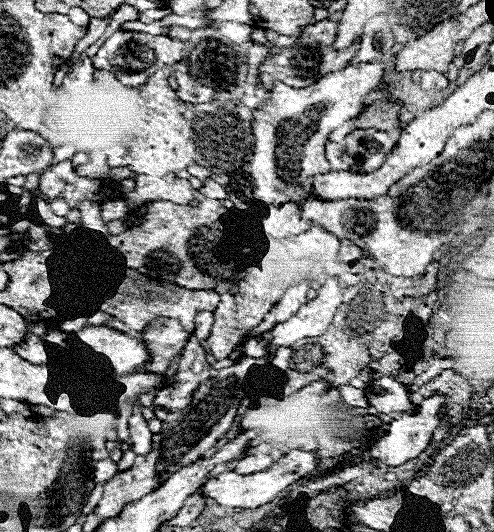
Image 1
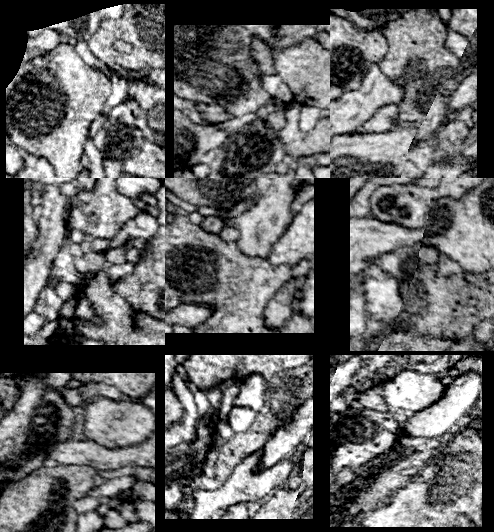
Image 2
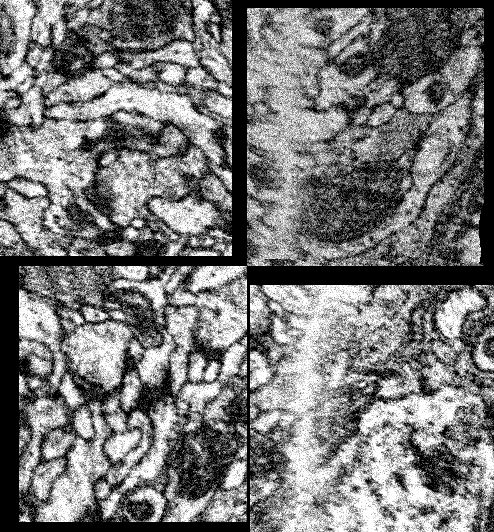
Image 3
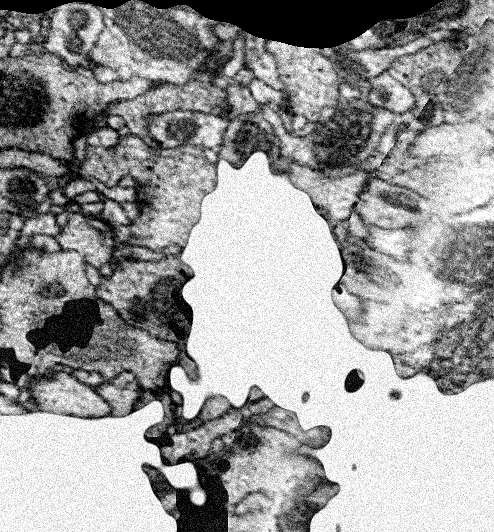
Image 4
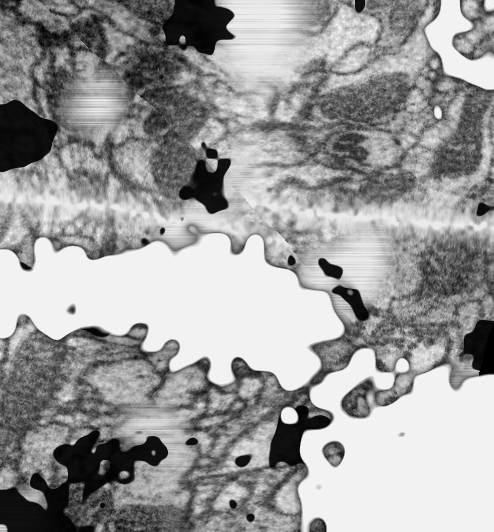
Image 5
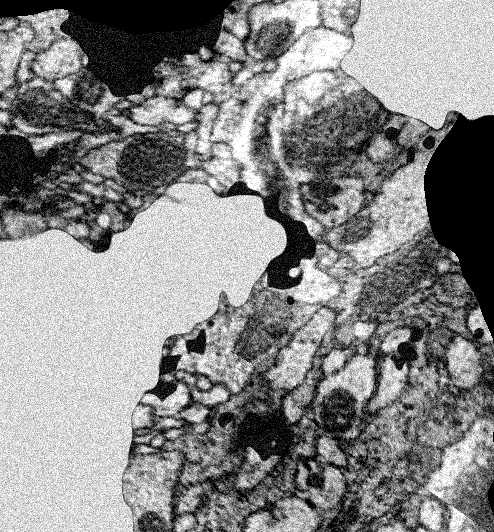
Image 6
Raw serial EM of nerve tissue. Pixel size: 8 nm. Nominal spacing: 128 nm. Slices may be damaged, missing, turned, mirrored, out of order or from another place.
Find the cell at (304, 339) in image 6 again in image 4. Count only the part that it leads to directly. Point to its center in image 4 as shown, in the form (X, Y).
(259, 457)

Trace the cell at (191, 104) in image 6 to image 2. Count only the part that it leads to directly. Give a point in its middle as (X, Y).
(310, 115)

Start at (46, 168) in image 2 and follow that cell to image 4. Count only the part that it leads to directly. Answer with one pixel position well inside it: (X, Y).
(17, 191)

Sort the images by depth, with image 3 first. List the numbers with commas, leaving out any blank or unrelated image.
3, 4, 1, 2, 5, 6

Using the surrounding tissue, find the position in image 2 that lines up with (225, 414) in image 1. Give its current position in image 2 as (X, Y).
(213, 450)

